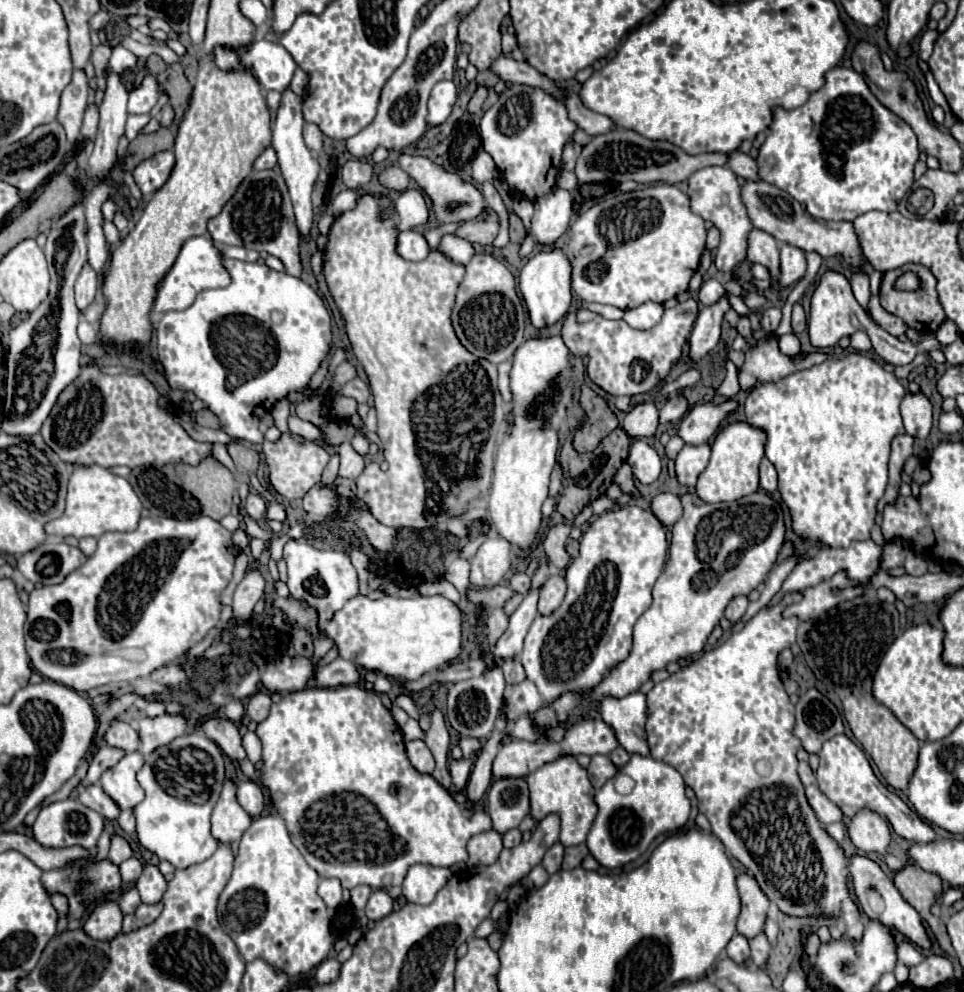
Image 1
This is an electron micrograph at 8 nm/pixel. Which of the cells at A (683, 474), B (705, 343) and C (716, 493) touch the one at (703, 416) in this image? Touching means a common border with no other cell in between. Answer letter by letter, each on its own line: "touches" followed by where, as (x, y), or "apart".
A: touches (696, 445)
B: apart
C: touches (715, 434)

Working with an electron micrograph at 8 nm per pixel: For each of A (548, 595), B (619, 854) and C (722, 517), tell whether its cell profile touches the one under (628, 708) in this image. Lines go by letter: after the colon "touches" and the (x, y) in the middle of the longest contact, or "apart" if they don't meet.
A: apart
B: touches (641, 754)
C: touches (616, 696)

